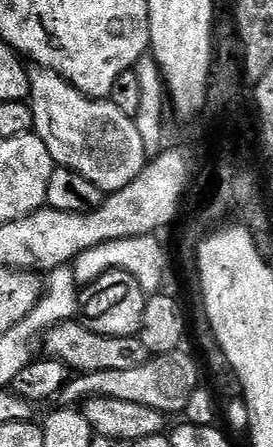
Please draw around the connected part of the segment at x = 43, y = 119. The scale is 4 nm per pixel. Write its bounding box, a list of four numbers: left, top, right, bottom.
[27,68,147,192]

